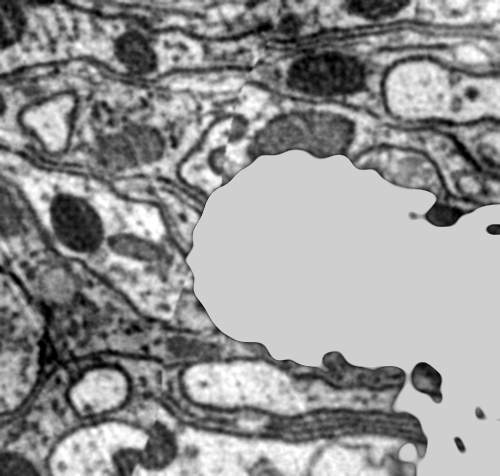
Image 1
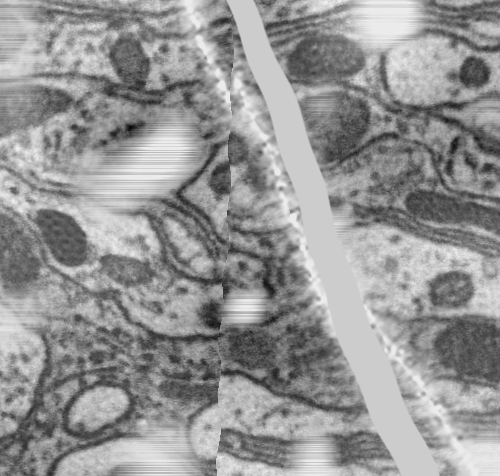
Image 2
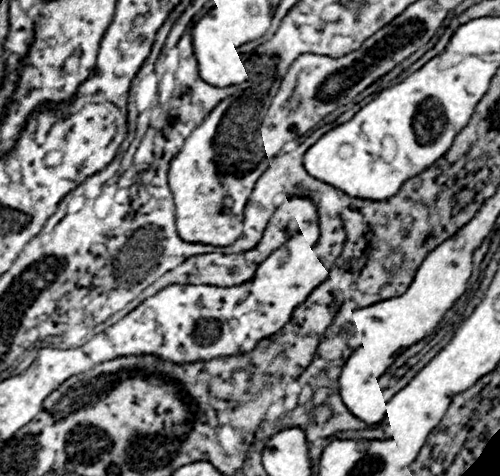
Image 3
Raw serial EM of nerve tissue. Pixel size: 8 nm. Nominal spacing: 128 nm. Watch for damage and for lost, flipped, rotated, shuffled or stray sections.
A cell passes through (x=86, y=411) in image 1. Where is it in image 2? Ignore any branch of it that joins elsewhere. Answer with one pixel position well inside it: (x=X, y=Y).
(x=102, y=405)

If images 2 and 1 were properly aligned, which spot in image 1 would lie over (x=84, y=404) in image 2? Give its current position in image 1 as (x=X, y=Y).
(x=90, y=388)

